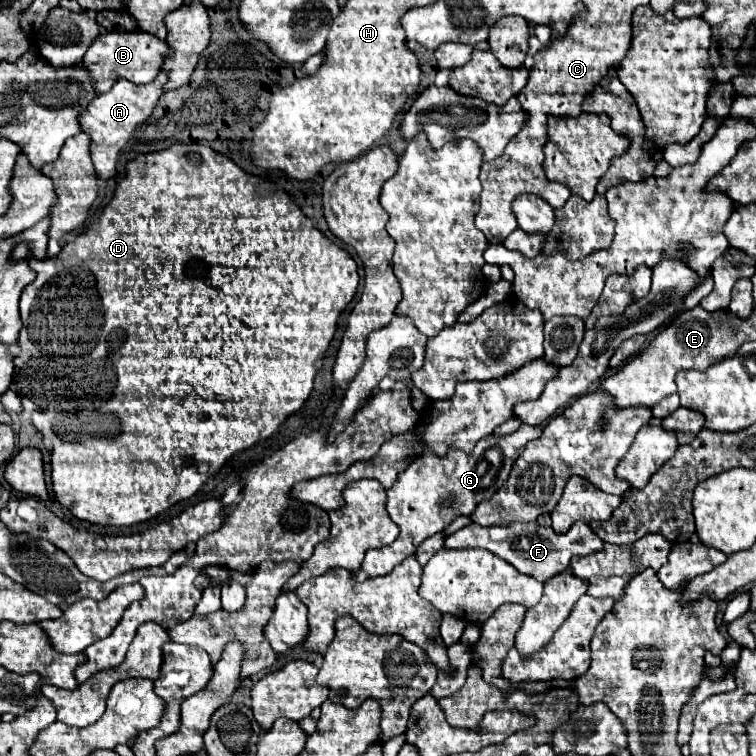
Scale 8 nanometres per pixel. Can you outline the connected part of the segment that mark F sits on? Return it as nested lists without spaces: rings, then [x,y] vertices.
[[[471,522],[445,540],[445,548],[485,548],[513,564],[521,574],[535,576],[539,582],[545,582],[547,578],[567,570],[573,556],[587,556],[601,550],[601,546],[601,538],[597,538],[585,522],[575,522],[565,534],[555,534],[549,526],[541,526],[537,522],[509,526],[477,526],[475,522]]]

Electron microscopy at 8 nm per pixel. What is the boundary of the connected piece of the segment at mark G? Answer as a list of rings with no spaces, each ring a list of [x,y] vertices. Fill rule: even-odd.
[[[521,424],[521,428],[509,436],[491,434],[479,440],[471,454],[465,454],[457,448],[449,448],[447,456],[443,458],[431,450],[421,454],[421,458],[417,458],[405,472],[401,472],[397,476],[397,482],[387,490],[387,512],[401,530],[399,538],[381,550],[369,550],[361,570],[355,572],[357,580],[361,582],[367,580],[369,576],[389,574],[397,564],[401,564],[409,554],[413,554],[417,546],[423,544],[429,536],[445,530],[457,516],[463,514],[469,516],[479,502],[489,500],[507,482],[511,464],[517,460],[517,454],[521,454],[527,442],[539,436],[541,436],[539,426]],[[491,448],[499,448],[501,462],[489,462],[487,452]]]

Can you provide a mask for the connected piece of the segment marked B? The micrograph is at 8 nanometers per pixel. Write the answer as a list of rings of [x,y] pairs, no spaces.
[[[135,30],[135,32],[105,32],[93,42],[93,46],[87,50],[81,66],[89,66],[89,72],[93,74],[93,84],[97,94],[111,90],[113,82],[119,78],[127,78],[135,84],[145,84],[151,82],[165,58],[171,54],[171,46],[167,40],[159,40],[153,34]]]

